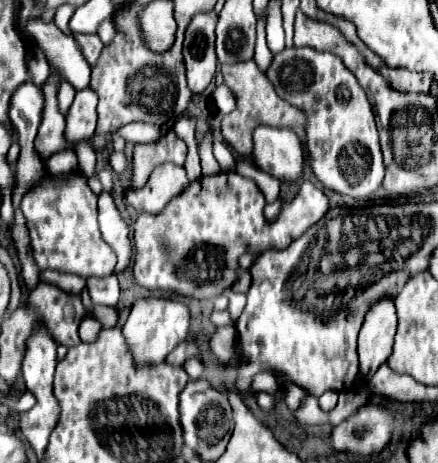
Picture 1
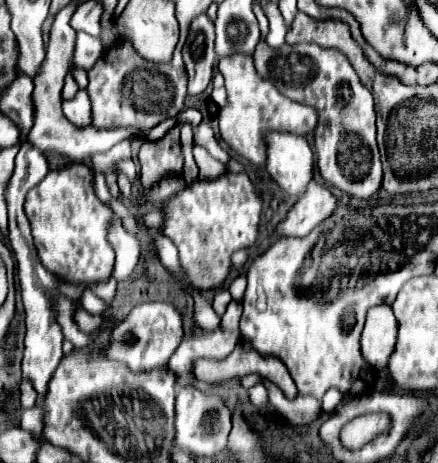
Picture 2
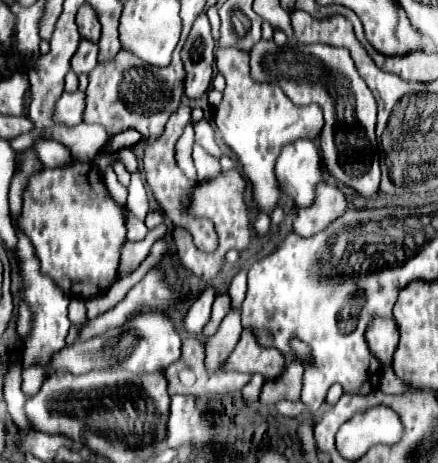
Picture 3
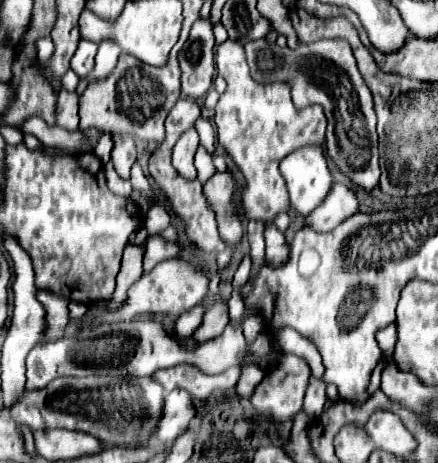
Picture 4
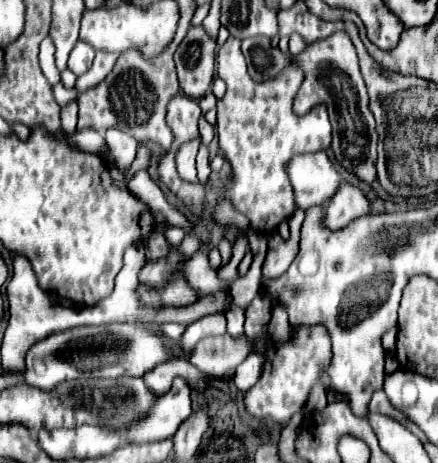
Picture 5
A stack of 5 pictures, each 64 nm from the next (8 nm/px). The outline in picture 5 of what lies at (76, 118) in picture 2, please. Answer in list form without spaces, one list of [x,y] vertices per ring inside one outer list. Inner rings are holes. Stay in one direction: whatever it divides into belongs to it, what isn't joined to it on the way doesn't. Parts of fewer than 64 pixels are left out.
[[[70,102],[68,106],[62,108],[60,112],[60,120],[62,120],[62,128],[68,132],[76,130],[76,120],[78,120],[78,104]]]

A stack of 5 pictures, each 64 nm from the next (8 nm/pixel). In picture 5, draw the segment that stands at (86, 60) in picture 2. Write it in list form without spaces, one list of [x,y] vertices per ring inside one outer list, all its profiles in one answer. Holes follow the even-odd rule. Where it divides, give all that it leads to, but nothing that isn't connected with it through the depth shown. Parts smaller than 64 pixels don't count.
[[[78,40],[76,48],[72,50],[72,56],[68,60],[68,68],[76,74],[76,76],[82,76],[84,72],[88,72],[88,68],[92,66],[92,60],[94,60],[94,48],[82,40]]]

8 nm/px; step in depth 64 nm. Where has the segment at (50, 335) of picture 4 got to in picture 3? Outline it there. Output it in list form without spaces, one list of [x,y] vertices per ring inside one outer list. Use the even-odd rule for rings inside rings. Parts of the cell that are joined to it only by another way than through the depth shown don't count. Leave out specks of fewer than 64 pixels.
[[[16,228],[16,236],[18,236],[18,244],[16,244],[16,258],[20,260],[18,268],[20,268],[20,276],[22,276],[22,296],[24,302],[28,304],[30,312],[32,312],[32,320],[30,320],[30,334],[26,338],[24,344],[24,356],[22,356],[22,370],[30,368],[30,366],[42,366],[44,372],[50,370],[52,364],[52,356],[56,352],[60,352],[66,344],[64,338],[70,330],[70,320],[68,320],[68,302],[70,296],[64,294],[56,282],[52,278],[48,278],[48,274],[42,272],[40,268],[40,260],[36,256],[36,250],[32,246],[32,242],[28,240],[28,236]]]

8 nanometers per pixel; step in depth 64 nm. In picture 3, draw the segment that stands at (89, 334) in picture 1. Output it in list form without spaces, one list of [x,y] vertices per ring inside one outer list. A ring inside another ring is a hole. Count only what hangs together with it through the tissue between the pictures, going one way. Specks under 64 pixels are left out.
[[[72,298],[70,300],[68,318],[70,318],[70,322],[74,322],[78,326],[84,326],[88,322],[88,318],[86,318],[86,306],[84,306],[84,300],[82,298]]]

